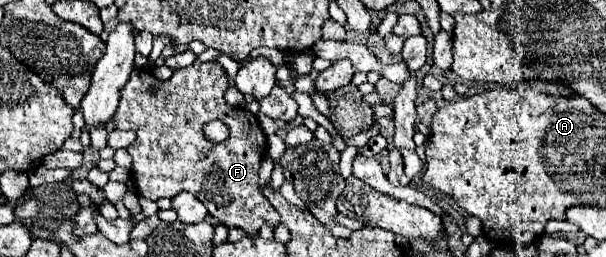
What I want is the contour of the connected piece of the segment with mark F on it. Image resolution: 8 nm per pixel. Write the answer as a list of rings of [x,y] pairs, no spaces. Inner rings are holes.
[[[194,61],[190,67],[184,67],[180,71],[174,71],[174,75],[168,81],[158,81],[152,73],[134,69],[132,77],[122,89],[122,99],[120,107],[114,113],[116,129],[130,129],[136,133],[136,141],[128,147],[128,153],[132,155],[134,167],[132,167],[132,177],[136,181],[138,193],[150,201],[158,201],[160,197],[172,199],[180,191],[188,191],[196,195],[206,207],[208,213],[222,225],[226,227],[238,227],[244,229],[246,235],[258,235],[258,229],[268,223],[272,227],[280,225],[276,209],[262,197],[260,185],[258,185],[258,169],[260,161],[266,155],[268,143],[266,135],[262,133],[256,115],[244,109],[230,107],[224,101],[224,91],[228,89],[228,79],[226,71],[216,63],[200,63]],[[220,119],[226,123],[230,129],[230,135],[224,143],[212,143],[204,137],[202,127],[212,121]]]

